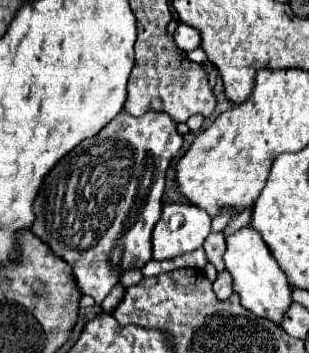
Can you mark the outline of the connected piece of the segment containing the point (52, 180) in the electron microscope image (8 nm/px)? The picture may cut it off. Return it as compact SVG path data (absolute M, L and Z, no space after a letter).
M151 109L141 117L133 117L121 111L95 137L81 141L45 175L33 203L35 221L31 233L73 267L79 291L91 295L97 307L119 283L123 271L141 269L151 259L151 231L161 217L165 175L181 145L183 137L177 133L177 123L167 113Z

